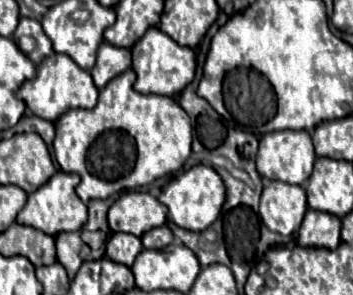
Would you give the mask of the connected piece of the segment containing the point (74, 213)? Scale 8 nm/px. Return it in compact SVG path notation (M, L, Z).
M57 172L47 184L37 188L35 192L29 194L27 204L23 210L17 214L17 222L25 226L33 226L49 236L55 236L59 232L75 232L81 230L83 224L87 222L87 204L75 194L75 186L79 184L77 174L67 174L67 172Z

